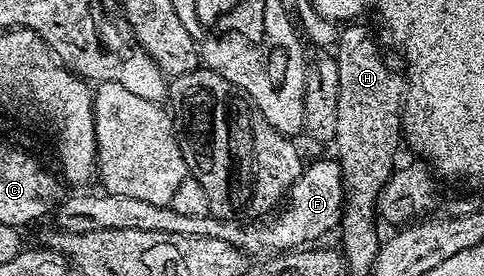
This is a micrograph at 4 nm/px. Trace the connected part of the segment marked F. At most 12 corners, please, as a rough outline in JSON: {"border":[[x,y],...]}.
{"border":[[318,159],[262,222],[184,217],[137,197],[69,196],[68,231],[199,234],[285,253],[341,224],[344,180]]}

